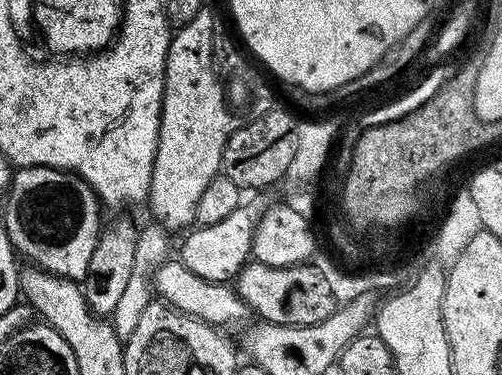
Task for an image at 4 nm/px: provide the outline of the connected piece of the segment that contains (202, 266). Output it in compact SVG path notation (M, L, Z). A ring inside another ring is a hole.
M251 202L248 206L247 203L240 204L233 212L229 212L229 216L225 216L225 220L192 229L183 242L183 266L206 282L230 283L252 257L251 239L260 214L261 206L257 203Z

